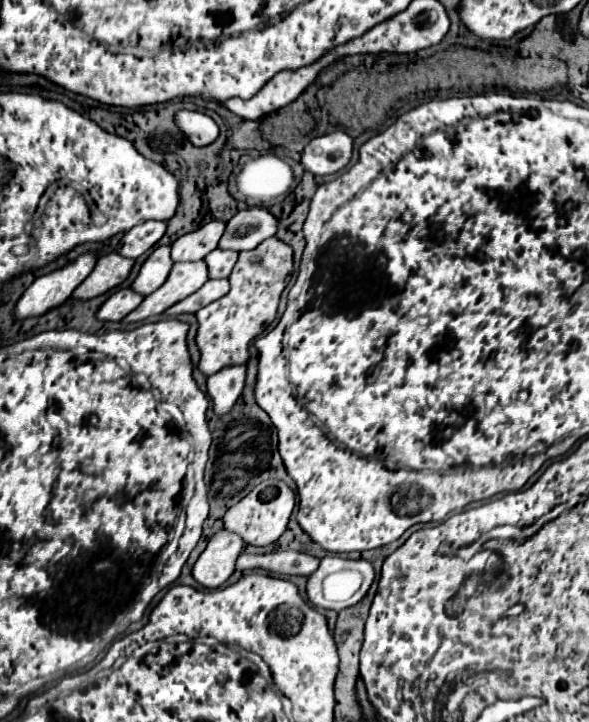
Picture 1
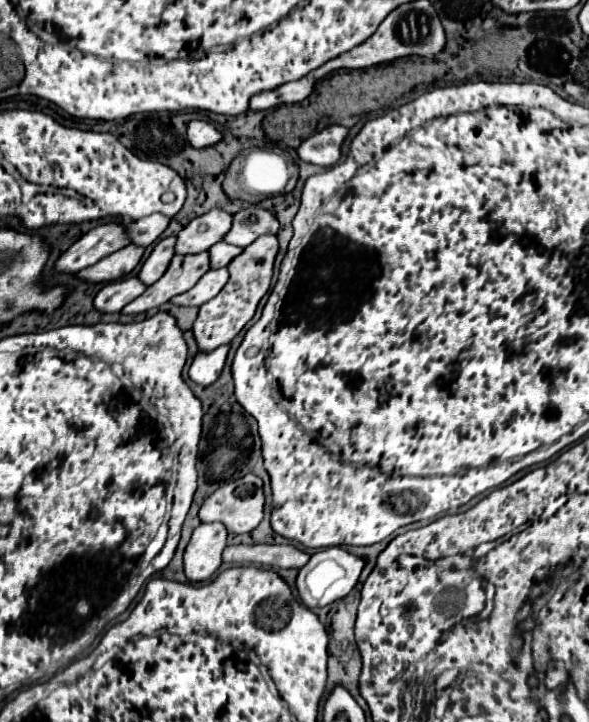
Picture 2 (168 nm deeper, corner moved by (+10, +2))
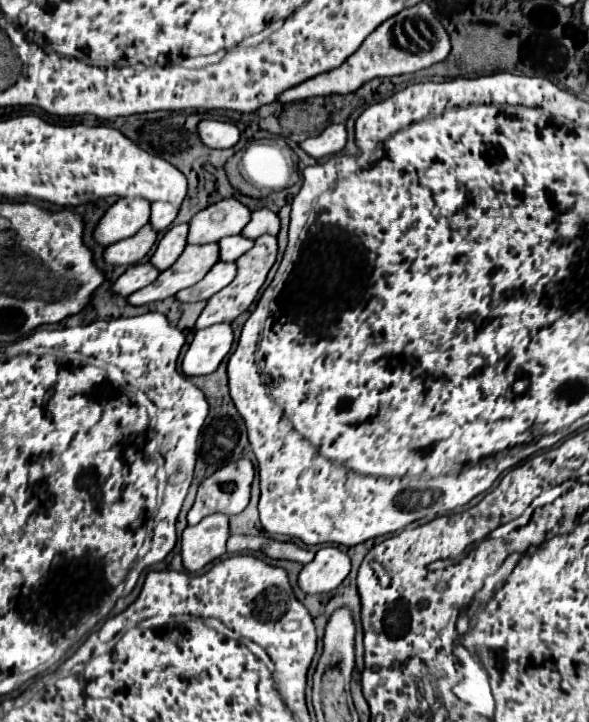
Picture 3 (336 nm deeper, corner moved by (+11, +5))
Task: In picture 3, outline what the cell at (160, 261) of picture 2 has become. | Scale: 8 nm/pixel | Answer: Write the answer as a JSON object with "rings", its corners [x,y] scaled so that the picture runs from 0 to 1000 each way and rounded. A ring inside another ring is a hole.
{"rings":[[[306,310],[306,313],[292,313],[278,330],[268,335],[261,355],[255,357],[255,363],[275,377],[282,371],[289,371],[302,355],[309,352],[312,341],[316,341],[316,324],[319,324],[319,310]]]}

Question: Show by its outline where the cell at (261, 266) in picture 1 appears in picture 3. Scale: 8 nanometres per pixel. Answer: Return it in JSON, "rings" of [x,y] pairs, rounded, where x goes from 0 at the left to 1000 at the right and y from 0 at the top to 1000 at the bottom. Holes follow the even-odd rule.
{"rings":[[[441,327],[441,330],[435,330],[431,332],[431,343],[421,346],[414,355],[407,355],[401,360],[401,368],[404,368],[401,385],[384,399],[377,399],[370,407],[363,407],[353,416],[353,421],[343,429],[343,435],[336,438],[329,454],[343,457],[343,454],[353,454],[360,449],[394,446],[394,443],[401,443],[401,438],[407,438],[411,432],[418,432],[421,424],[431,418],[438,402],[445,399],[445,393],[448,393],[448,388],[452,388],[452,382],[455,382],[455,377],[458,377],[458,371],[465,366],[465,360],[469,360],[469,349],[472,349],[472,335],[469,335],[465,327]]]}

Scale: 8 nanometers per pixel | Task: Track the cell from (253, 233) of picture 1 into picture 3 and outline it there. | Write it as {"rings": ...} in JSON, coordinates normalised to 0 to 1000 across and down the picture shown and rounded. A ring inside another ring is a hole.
{"rings":[[[441,288],[441,291],[431,291],[428,294],[428,302],[424,302],[424,310],[411,316],[407,327],[414,330],[424,330],[424,332],[435,332],[438,327],[445,324],[462,324],[469,327],[475,319],[475,305],[472,299],[455,291],[455,288]]]}

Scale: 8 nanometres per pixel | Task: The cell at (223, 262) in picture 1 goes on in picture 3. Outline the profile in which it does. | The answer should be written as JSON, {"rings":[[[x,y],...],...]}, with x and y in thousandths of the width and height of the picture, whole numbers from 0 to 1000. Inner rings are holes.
{"rings":[[[384,327],[380,332],[370,335],[370,341],[374,341],[374,360],[397,363],[404,355],[421,349],[431,341],[431,335],[411,330],[411,327]]]}

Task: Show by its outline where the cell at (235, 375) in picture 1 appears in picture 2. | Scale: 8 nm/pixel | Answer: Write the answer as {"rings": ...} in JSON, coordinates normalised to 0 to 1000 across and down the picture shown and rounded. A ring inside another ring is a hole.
{"rings":[[[389,478],[368,481],[362,486],[334,486],[328,503],[321,508],[321,525],[338,533],[358,533],[372,525],[382,497],[385,497]]]}

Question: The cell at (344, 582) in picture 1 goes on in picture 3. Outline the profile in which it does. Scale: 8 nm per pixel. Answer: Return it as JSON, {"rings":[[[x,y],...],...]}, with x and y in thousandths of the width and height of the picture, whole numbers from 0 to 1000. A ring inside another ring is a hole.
{"rings":[[[570,756],[543,759],[526,781],[506,798],[506,812],[516,823],[550,823],[570,817],[594,795],[594,773]]]}

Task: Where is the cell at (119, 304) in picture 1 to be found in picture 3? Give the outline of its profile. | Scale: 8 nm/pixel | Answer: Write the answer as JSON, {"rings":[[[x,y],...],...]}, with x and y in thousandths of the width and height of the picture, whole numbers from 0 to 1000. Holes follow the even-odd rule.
{"rings":[[[241,363],[231,368],[221,368],[187,399],[187,407],[217,413],[224,404],[258,393],[268,385],[272,377],[265,377],[265,371],[255,363]]]}

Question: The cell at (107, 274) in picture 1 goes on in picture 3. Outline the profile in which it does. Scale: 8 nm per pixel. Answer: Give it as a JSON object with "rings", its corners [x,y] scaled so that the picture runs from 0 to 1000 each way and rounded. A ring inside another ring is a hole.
{"rings":[[[248,310],[228,327],[183,341],[177,346],[177,363],[190,368],[234,366],[251,352],[261,335],[265,335],[265,321],[255,316],[255,310]]]}

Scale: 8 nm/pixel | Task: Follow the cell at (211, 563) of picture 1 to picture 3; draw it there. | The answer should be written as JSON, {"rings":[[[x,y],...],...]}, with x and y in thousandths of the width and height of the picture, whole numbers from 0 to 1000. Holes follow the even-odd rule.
{"rings":[[[360,712],[309,737],[309,778],[319,792],[340,792],[350,781],[384,765],[387,717]]]}

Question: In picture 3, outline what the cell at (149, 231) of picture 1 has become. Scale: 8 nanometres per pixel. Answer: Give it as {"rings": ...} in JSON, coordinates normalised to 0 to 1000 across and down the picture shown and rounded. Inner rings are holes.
{"rings":[[[258,280],[258,296],[255,296],[255,313],[261,321],[282,319],[302,296],[302,288],[285,280]]]}

